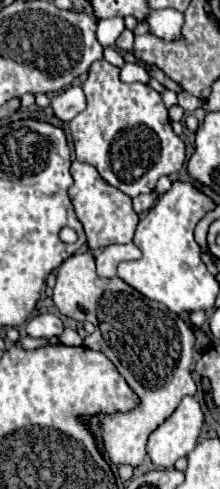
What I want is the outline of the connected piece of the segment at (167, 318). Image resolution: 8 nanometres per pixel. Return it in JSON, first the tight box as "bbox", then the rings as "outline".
{"bbox":[52,250,196,466],"outline":[[[90,250],[72,254],[68,260],[62,262],[62,266],[56,270],[56,286],[52,300],[64,316],[74,318],[78,322],[88,320],[96,326],[96,332],[92,334],[92,340],[86,340],[86,346],[90,350],[106,354],[118,368],[118,372],[126,378],[128,386],[140,396],[138,408],[134,408],[130,414],[110,414],[102,420],[102,440],[106,458],[114,464],[138,466],[146,456],[148,436],[176,410],[176,406],[184,396],[196,394],[196,384],[192,380],[192,352],[194,352],[192,328],[188,328],[184,320],[180,320],[178,314],[170,312],[164,304],[144,298],[140,292],[136,292],[118,276],[98,278],[94,268],[94,254]]]}

